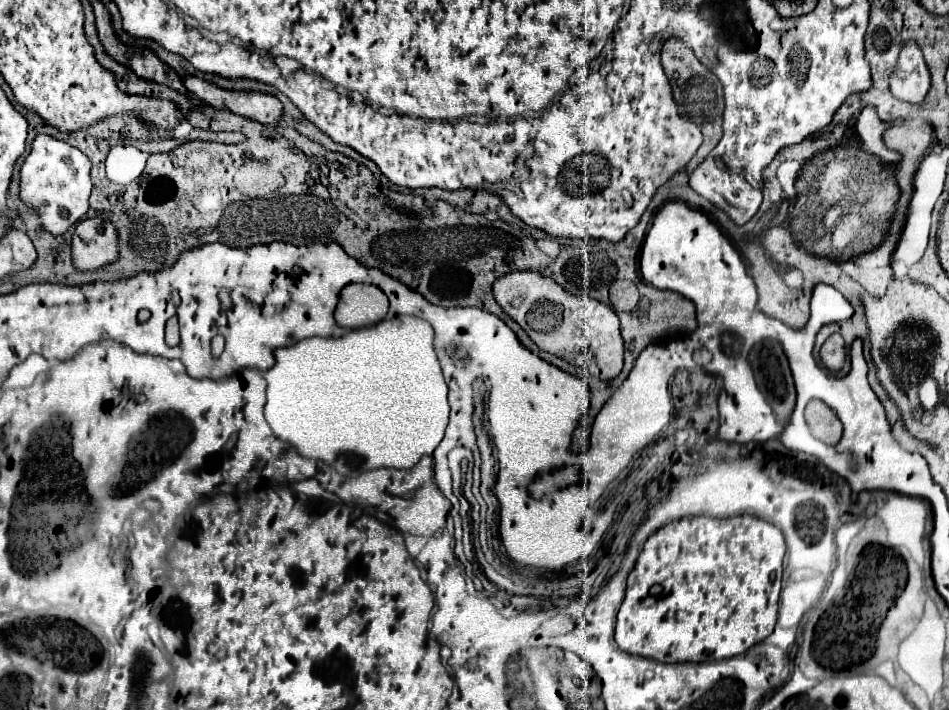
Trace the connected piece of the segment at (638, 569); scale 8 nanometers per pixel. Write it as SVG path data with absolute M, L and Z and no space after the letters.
M704 515L682 517L682 519L674 521L674 523L668 523L668 525L660 527L644 543L644 549L640 551L640 555L636 559L636 565L628 575L628 589L626 589L624 603L622 603L620 611L618 611L614 641L626 653L656 659L656 661L662 661L662 663L718 661L718 659L734 657L738 653L748 651L754 643L764 641L774 631L776 613L778 613L778 595L782 590L784 551L786 551L786 545L784 545L782 531L778 527L774 527L772 523L768 523L768 521L760 519L760 517L754 517L754 515L736 515L736 517L728 517L728 519L714 519L714 517L704 517Z

